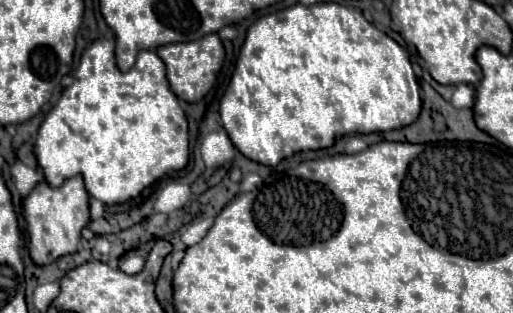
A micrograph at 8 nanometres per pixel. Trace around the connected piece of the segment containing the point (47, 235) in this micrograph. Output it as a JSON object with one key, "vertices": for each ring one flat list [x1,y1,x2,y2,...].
{"vertices":[[73,176,59,188,51,188,45,182,37,184,23,200,23,218,29,238,29,256,37,266,47,266,61,256,75,254,81,230,89,224,89,194,85,192,83,178]]}

